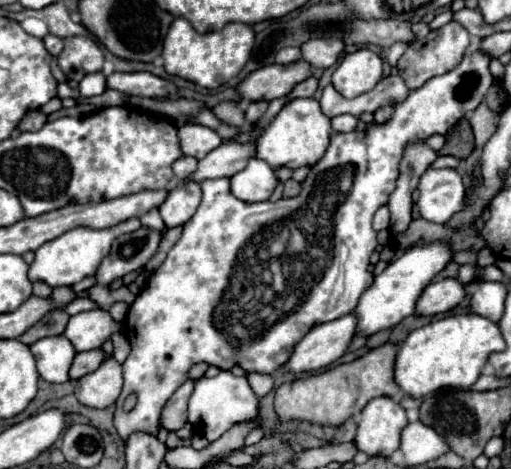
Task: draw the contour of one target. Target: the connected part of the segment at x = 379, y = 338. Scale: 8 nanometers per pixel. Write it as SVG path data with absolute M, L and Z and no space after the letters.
M385 328L385 330L381 330L381 332L375 332L373 336L369 336L369 340L367 340L367 346L369 346L369 348L377 348L377 346L385 344L385 342L389 340L389 334L391 334L391 330L393 330L393 328Z

